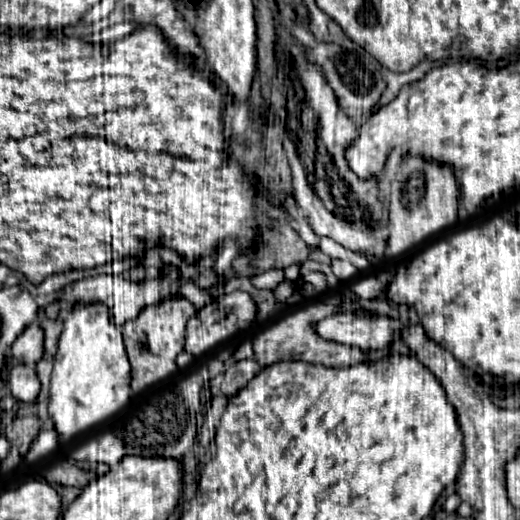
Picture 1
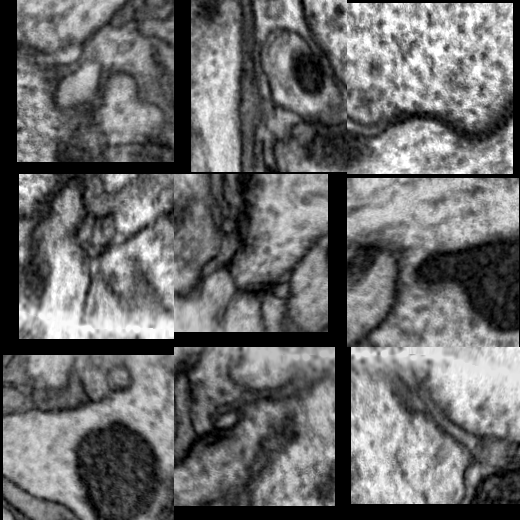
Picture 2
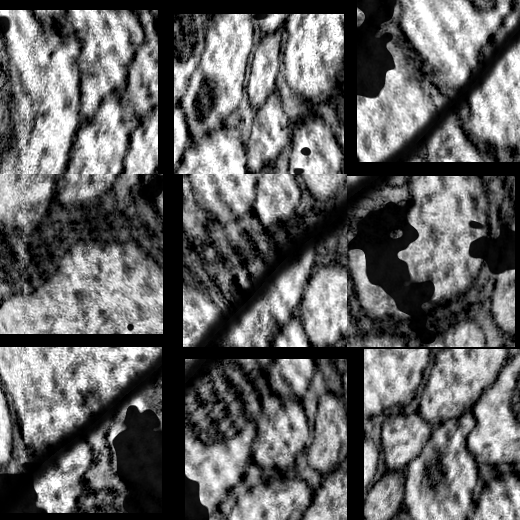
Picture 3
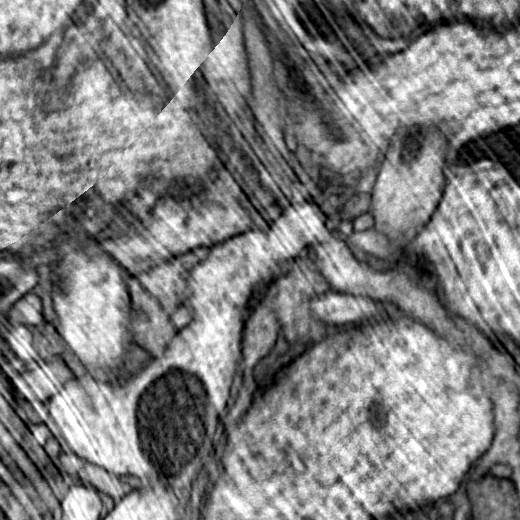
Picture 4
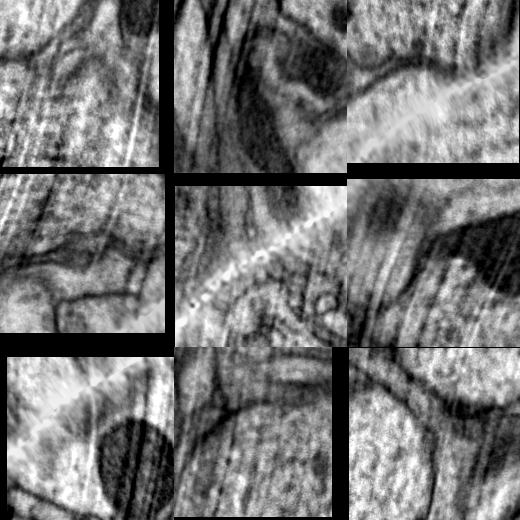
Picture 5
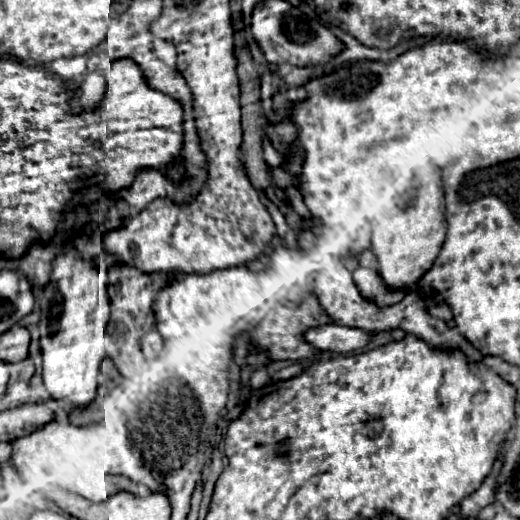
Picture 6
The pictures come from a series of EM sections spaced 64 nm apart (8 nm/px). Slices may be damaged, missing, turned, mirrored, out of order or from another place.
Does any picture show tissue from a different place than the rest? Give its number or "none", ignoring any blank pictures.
3

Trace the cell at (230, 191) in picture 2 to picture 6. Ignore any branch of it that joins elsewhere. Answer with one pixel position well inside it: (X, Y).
(280, 176)

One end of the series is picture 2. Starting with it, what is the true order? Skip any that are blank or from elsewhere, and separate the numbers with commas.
2, 6, 4, 5, 1

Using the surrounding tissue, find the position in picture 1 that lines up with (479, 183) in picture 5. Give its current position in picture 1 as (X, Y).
(495, 150)

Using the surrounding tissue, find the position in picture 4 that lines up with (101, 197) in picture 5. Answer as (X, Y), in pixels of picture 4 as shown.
(138, 154)

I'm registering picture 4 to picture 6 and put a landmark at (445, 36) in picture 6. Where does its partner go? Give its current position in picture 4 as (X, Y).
(453, 20)

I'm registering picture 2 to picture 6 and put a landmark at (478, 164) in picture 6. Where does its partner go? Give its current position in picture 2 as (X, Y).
(445, 247)

